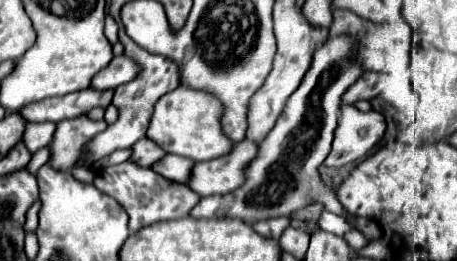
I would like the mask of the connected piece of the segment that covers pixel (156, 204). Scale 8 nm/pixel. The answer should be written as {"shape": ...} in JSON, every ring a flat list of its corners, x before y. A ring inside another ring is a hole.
{"shape":[[124,161,120,165,110,165,104,167,96,177,94,177,94,187,112,199,116,199,124,211,128,213,128,229,130,233,136,233,138,229,158,223,158,221,168,221,168,219,182,219,188,215,188,211,198,203,200,195,194,193,188,185,168,181,162,175,154,173,152,169,144,169,134,165,132,161]]}

